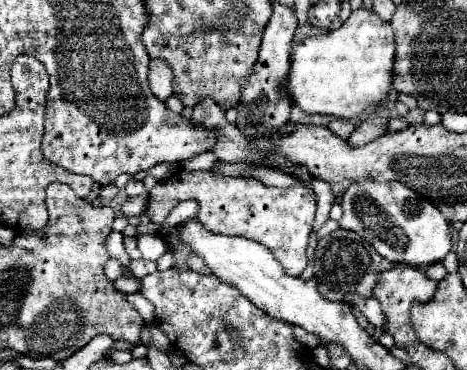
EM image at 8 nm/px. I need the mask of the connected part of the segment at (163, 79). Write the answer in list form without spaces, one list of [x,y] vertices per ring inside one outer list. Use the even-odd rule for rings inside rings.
[[[167,60],[149,62],[149,86],[159,100],[167,100],[173,94],[173,72]]]

